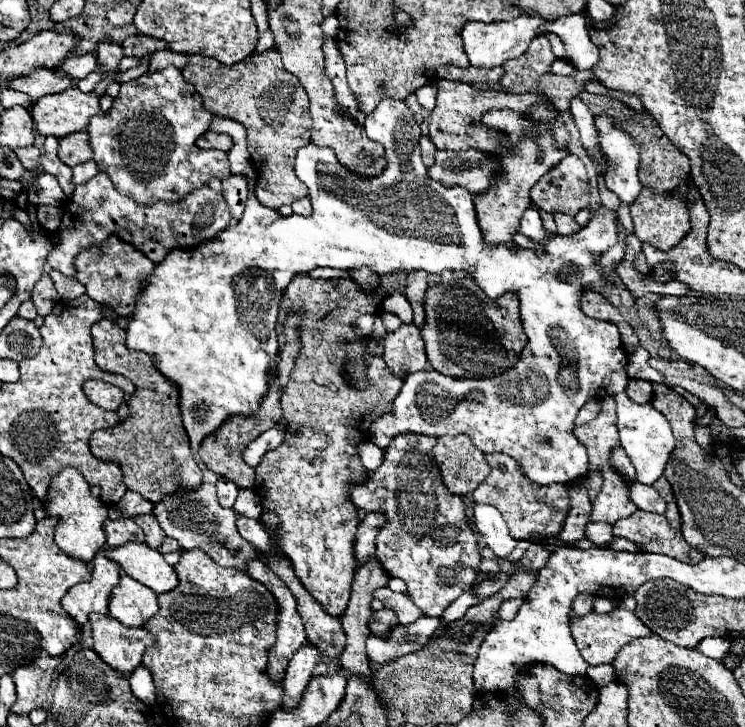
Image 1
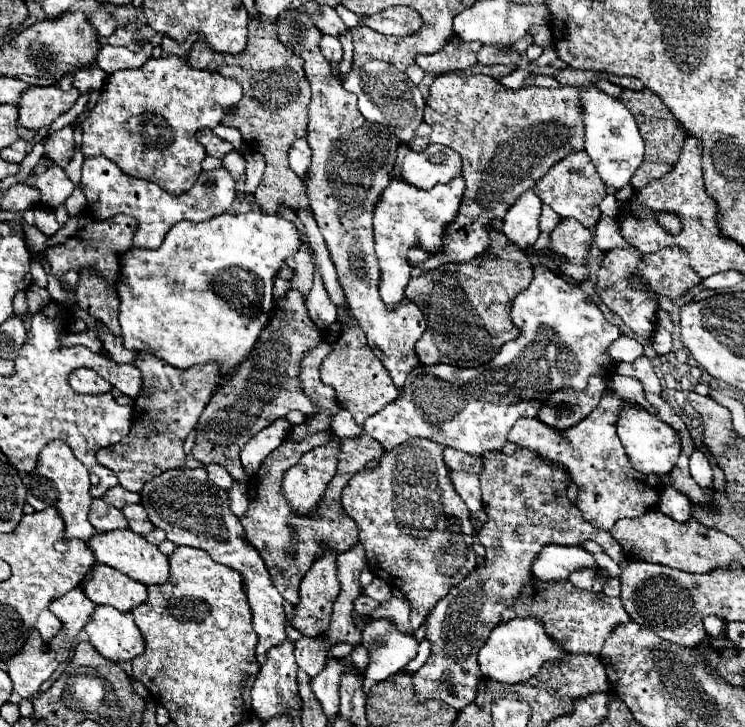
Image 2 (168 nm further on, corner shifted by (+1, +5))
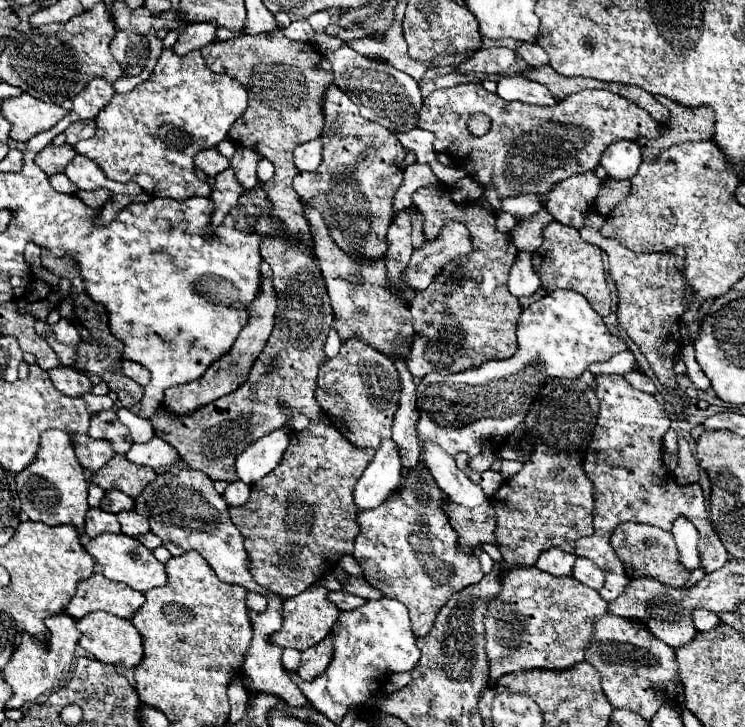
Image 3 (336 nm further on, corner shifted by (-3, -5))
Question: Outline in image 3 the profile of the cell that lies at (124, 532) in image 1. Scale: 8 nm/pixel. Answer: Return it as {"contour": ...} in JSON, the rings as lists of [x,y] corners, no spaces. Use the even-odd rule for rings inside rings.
{"contour":[[[89,508],[87,520],[85,520],[85,534],[89,538],[95,538],[95,536],[99,536],[103,532],[115,532],[115,534],[121,532],[117,516],[109,514],[109,512],[101,510],[101,508]]]}

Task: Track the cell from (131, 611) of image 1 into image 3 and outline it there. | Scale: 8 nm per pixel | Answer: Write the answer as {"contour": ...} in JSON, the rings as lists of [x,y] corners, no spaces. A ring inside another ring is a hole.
{"contour":[[[95,572],[77,584],[77,594],[69,600],[63,612],[75,620],[81,620],[95,610],[105,610],[119,618],[133,618],[133,612],[137,612],[143,602],[145,598],[141,592],[121,582],[111,582],[103,574]]]}

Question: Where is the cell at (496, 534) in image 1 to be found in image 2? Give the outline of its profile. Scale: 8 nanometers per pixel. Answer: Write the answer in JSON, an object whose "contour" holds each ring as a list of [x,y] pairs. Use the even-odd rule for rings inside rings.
{"contour":[[[449,472],[449,478],[457,490],[457,494],[463,498],[467,504],[469,512],[473,518],[479,516],[483,510],[483,500],[481,500],[481,488],[479,488],[479,476],[477,474],[461,474],[461,472]]]}

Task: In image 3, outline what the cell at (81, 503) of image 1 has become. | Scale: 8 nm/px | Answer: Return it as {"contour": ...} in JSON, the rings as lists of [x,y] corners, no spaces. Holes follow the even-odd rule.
{"contour":[[[45,430],[41,434],[41,444],[35,454],[35,460],[23,468],[17,478],[17,494],[23,504],[23,512],[35,520],[45,522],[49,526],[73,524],[79,532],[85,524],[85,514],[89,510],[87,504],[87,480],[83,476],[83,468],[75,458],[73,442],[63,430]]]}

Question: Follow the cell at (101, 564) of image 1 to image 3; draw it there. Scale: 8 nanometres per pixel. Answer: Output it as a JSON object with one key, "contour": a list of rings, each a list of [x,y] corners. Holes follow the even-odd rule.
{"contour":[[[57,614],[57,616],[51,616],[49,620],[45,620],[45,626],[49,630],[49,638],[37,640],[25,632],[21,636],[21,644],[11,654],[11,660],[7,662],[7,666],[1,672],[5,682],[9,682],[9,686],[13,688],[13,696],[7,704],[7,708],[23,708],[27,704],[37,702],[39,696],[43,696],[45,692],[49,692],[51,688],[57,688],[63,680],[67,680],[67,676],[71,672],[73,652],[75,652],[77,640],[79,640],[75,620],[67,614]]]}

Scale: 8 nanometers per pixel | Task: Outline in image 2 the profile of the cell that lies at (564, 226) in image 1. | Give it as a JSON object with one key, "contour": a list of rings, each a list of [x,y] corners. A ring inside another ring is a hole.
{"contour":[[[543,206],[543,212],[541,212],[541,222],[539,222],[541,232],[551,232],[551,230],[557,226],[559,218],[561,218],[561,216],[559,216],[557,212],[553,212],[549,206]]]}

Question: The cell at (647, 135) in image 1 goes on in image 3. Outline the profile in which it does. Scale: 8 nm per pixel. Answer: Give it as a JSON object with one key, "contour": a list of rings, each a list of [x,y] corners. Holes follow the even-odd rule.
{"contour":[[[657,96],[657,102],[669,108],[671,120],[669,124],[661,124],[661,138],[657,140],[639,140],[641,146],[649,146],[653,154],[645,156],[645,160],[655,160],[657,154],[669,146],[687,142],[687,140],[709,140],[713,138],[713,110],[707,106],[701,108],[685,108],[681,104],[675,104],[669,98]]]}

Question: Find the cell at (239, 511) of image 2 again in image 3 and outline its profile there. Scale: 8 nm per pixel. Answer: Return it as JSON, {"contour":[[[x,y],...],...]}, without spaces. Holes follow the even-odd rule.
{"contour":[[[235,480],[235,482],[231,482],[227,486],[223,498],[227,500],[229,506],[241,506],[241,504],[245,504],[249,500],[249,486],[245,482],[241,482],[241,480]]]}

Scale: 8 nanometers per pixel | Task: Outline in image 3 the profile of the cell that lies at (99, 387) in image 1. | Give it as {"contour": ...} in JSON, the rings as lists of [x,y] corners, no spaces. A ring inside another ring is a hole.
{"contour":[[[67,366],[51,368],[49,378],[59,392],[69,394],[69,396],[81,396],[81,394],[87,394],[89,388],[93,388],[93,384],[89,382],[89,378],[83,372],[75,368],[67,368]]]}

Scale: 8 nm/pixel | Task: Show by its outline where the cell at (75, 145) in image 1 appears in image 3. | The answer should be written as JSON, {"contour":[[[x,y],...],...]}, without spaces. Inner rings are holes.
{"contour":[[[49,144],[47,148],[43,148],[37,156],[35,156],[35,164],[47,174],[53,176],[57,172],[65,172],[67,164],[73,160],[75,150],[69,146],[53,146]]]}

